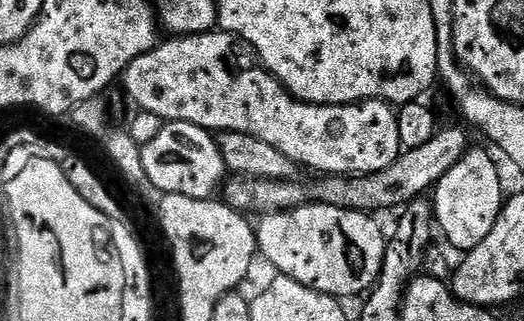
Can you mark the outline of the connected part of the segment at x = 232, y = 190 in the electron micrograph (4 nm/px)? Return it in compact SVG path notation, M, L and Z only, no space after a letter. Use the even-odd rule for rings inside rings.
M466 126L447 127L436 130L433 141L421 145L421 149L403 151L389 169L381 169L372 175L329 175L319 177L316 183L303 183L304 181L273 181L272 179L244 179L231 177L222 184L221 199L234 211L252 213L270 213L273 211L288 211L294 207L300 207L306 203L324 203L325 205L337 205L341 209L353 209L354 211L366 211L368 213L380 213L379 211L391 211L402 209L414 199L426 196L434 188L436 183L466 157L469 144L467 144Z

